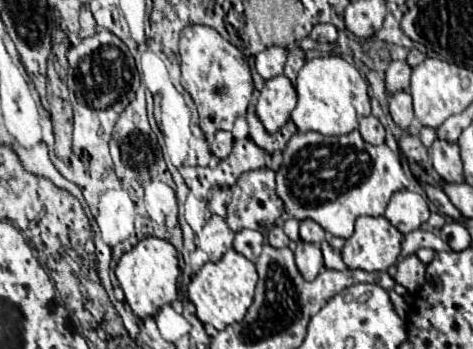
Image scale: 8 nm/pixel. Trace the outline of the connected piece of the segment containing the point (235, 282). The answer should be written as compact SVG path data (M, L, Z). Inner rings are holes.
M232 248L222 256L220 262L206 262L188 284L188 296L190 302L196 306L196 318L202 324L212 324L216 330L224 330L226 326L240 322L254 302L256 282L258 274L254 264Z

